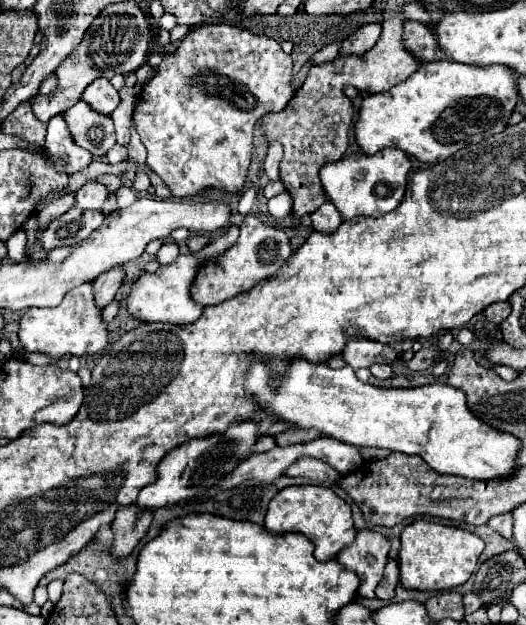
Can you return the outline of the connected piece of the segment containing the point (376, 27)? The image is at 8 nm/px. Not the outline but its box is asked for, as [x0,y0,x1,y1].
[342,24,382,56]

